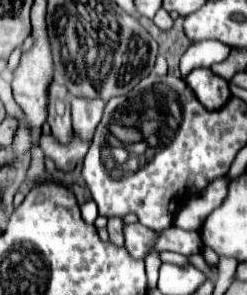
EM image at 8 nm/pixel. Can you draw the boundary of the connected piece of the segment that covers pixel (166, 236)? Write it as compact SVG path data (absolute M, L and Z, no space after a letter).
M170 226L170 228L160 230L154 244L150 246L150 250L158 252L158 254L162 254L166 250L174 250L184 256L198 254L198 252L202 252L202 248L204 248L204 244L202 244L202 238L198 232L184 230L178 226Z

